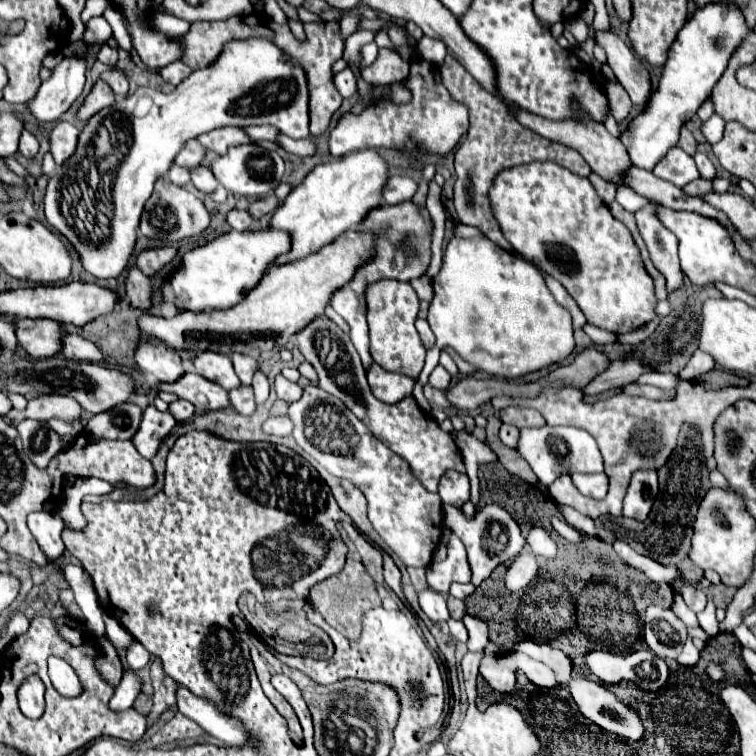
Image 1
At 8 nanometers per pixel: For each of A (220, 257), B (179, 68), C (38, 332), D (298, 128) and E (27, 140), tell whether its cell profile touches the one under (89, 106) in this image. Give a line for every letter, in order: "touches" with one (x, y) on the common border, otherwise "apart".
A: apart
B: apart
C: apart
D: touches (100, 110)
E: apart

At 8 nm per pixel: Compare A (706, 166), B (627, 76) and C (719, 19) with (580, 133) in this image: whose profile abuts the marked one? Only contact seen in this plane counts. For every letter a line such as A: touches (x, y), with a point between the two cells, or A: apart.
A: apart
B: apart
C: touches (627, 151)

